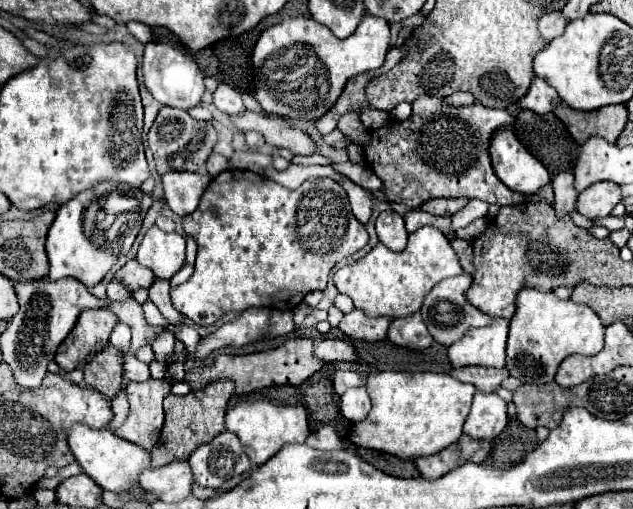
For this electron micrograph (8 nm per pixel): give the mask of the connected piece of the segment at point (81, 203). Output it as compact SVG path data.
M96 184L92 190L80 192L76 198L72 198L70 202L62 204L62 206L56 210L56 220L54 220L54 224L50 226L50 230L48 230L48 240L46 240L46 252L48 252L48 258L50 258L50 274L48 274L48 280L52 280L52 282L70 276L70 278L76 278L78 282L82 282L86 288L92 288L92 286L96 286L96 284L106 276L106 272L116 264L116 260L118 260L120 256L124 256L124 254L132 248L132 242L134 242L138 230L130 230L130 232L126 234L126 246L120 246L120 254L104 252L104 250L96 248L96 246L84 236L80 214L84 212L84 206L88 206L88 202L92 202L92 196L100 196L98 184Z

